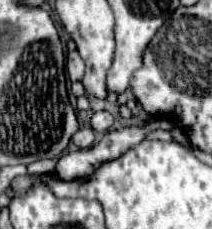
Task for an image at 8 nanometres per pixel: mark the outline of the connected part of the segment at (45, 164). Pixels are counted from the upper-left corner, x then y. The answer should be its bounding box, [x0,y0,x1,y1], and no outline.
[27,159,56,175]

